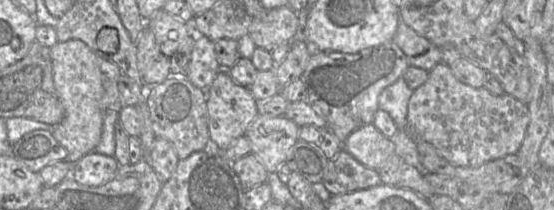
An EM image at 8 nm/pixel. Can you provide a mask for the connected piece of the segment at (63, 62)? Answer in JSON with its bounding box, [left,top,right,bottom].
[50,40,103,163]

